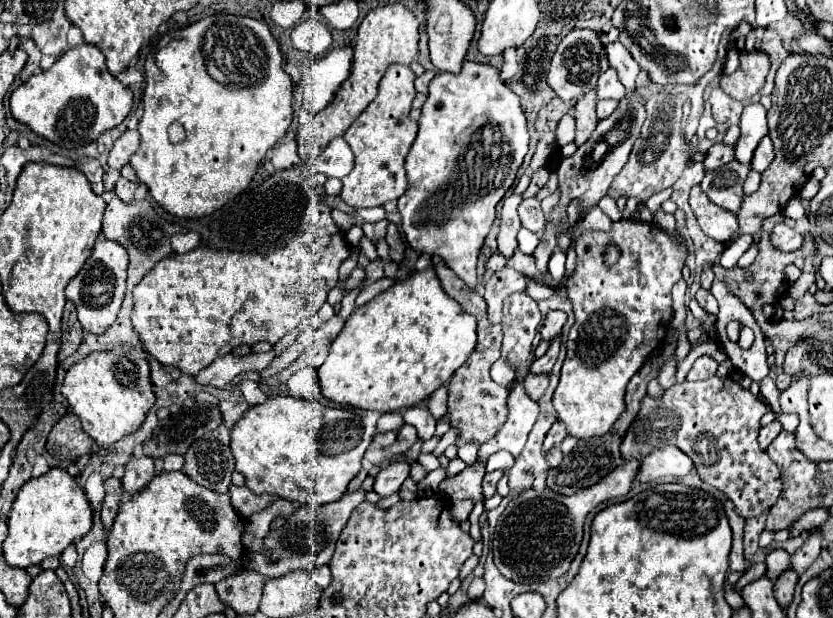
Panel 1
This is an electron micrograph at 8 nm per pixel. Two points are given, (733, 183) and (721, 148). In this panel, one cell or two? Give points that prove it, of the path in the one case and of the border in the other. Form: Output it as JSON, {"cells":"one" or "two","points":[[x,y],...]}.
{"cells":"two","points":[[706,171],[713,171],[714,169],[720,168],[721,166],[724,166],[725,164],[731,162],[731,160],[735,159]]}

